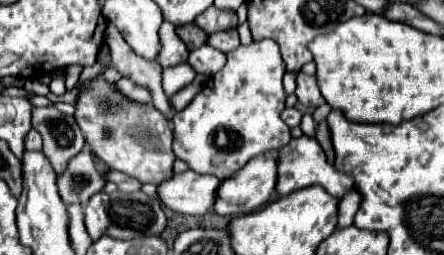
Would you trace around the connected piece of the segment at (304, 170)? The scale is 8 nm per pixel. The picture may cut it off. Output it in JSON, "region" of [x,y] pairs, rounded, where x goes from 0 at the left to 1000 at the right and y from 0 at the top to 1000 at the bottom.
{"region":[[[682,525],[678,541],[655,541],[651,565],[633,573],[624,588],[624,729],[619,729],[619,753],[628,769],[646,769],[673,737],[691,737],[705,722],[723,722],[741,761],[750,761],[755,776],[768,776],[795,729],[795,698],[786,682],[759,667],[750,643],[741,643],[732,620],[732,596],[714,565],[714,549]]]}

